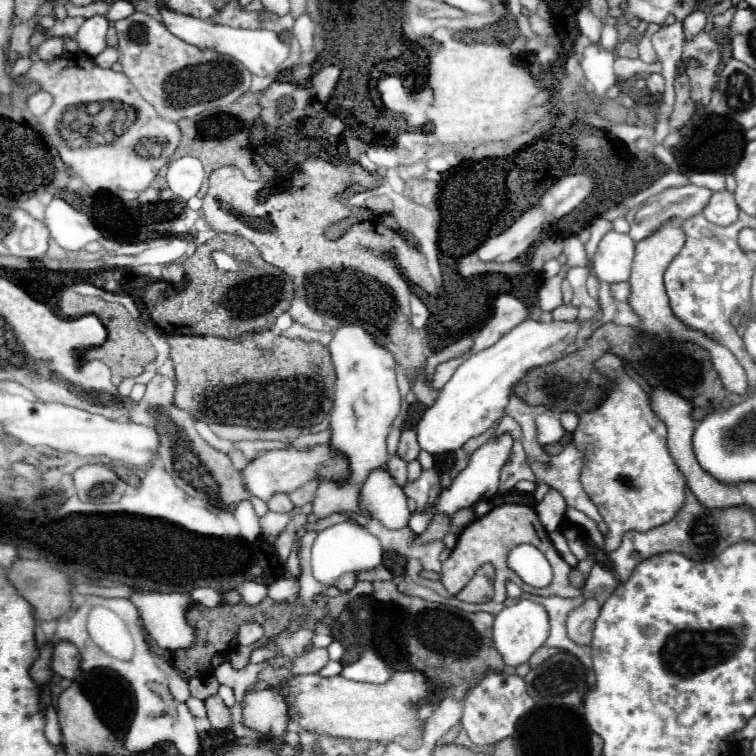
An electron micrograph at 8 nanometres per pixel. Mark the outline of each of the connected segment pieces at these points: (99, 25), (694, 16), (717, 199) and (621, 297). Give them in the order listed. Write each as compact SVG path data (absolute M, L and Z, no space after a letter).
M94 15L86 19L76 35L80 51L90 57L96 57L100 51L104 51L106 31L108 31L108 19L104 15Z
M694 11L690 13L686 19L684 19L684 35L686 35L686 41L692 41L700 31L704 31L706 27L706 13L704 11Z
M718 191L712 195L708 205L704 207L702 215L720 227L732 225L738 219L738 205L734 201L734 195L730 191Z
M614 283L614 285L610 285L610 291L616 301L628 301L628 295L630 295L628 283Z

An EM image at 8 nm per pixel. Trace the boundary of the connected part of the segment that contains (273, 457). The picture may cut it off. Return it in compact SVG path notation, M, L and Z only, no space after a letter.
M316 445L308 449L296 449L296 447L286 447L286 449L272 449L272 451L262 451L254 459L248 459L246 467L242 469L242 479L246 489L262 499L270 501L272 495L276 493L292 493L300 489L304 483L316 479L316 481L334 481L334 483L346 483L350 477L350 463L344 453L336 451L330 445Z

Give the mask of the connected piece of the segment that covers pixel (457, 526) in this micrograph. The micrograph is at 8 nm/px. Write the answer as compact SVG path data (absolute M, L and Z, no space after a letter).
M460 509L460 511L456 511L456 515L452 517L452 533L458 535L472 519L474 519L472 509Z

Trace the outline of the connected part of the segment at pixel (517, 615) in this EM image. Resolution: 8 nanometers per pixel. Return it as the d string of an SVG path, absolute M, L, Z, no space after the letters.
M520 599L516 605L510 605L496 615L496 619L494 619L494 647L502 655L504 665L518 667L522 663L528 663L532 653L544 645L548 631L550 631L548 613L544 611L544 607L534 601Z

